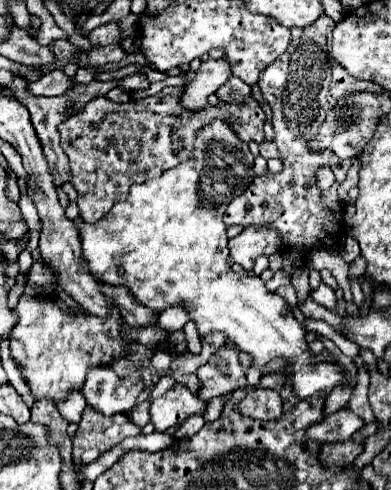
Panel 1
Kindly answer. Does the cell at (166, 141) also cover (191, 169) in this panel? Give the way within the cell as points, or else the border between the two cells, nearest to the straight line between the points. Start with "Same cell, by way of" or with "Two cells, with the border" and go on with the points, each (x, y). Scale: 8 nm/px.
Two cells, with the border (148, 180), (160, 177), (162, 172), (179, 166), (190, 158), (196, 134), (200, 131), (200, 128), (204, 127), (204, 124)

